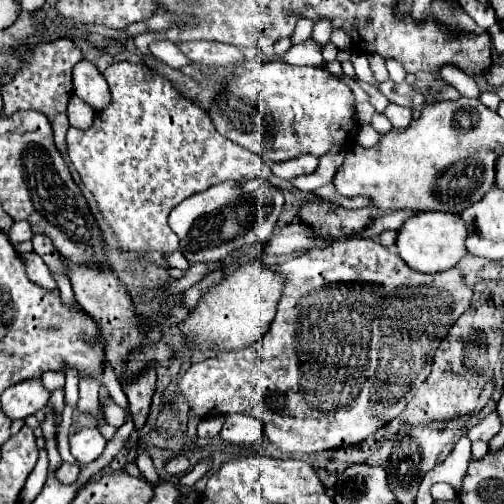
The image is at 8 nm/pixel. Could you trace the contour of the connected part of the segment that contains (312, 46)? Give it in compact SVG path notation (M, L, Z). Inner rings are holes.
M305 40L297 46L293 46L287 54L279 56L279 54L269 54L269 52L261 52L263 60L285 60L287 64L295 64L295 66L321 66L323 64L323 56L321 56L321 44L317 44L315 40Z

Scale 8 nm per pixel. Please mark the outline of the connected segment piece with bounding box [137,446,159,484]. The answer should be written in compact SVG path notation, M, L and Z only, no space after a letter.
M137 446L137 466L139 466L139 470L141 470L143 478L147 478L151 484L157 484L159 474L157 474L157 470L155 470L153 462L151 462L149 452L147 452L147 450L143 450L143 446Z

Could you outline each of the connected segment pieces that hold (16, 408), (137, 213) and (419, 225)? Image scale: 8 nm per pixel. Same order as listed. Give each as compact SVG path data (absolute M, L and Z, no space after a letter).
M31 378L5 390L1 396L1 404L5 414L9 414L11 420L17 420L17 418L27 418L37 410L45 408L49 396L51 392L43 386L41 378Z
M115 62L103 72L103 76L107 76L107 84L111 88L111 104L94 117L90 128L69 128L66 134L69 160L79 172L83 184L97 198L99 210L113 228L123 250L137 254L171 254L180 249L180 242L167 224L169 212L191 194L203 192L213 184L225 180L245 182L259 178L263 158L223 138L215 130L205 110L183 98L163 74L153 72L147 64Z
M429 210L429 212L415 212L411 218L403 222L403 226L397 230L397 252L409 268L425 274L443 272L453 268L467 252L465 252L465 236L467 228L461 224L459 214L449 214L441 210Z

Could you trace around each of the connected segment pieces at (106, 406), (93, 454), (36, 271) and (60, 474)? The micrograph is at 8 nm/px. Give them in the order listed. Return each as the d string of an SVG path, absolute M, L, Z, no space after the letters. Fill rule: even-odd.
M101 398L101 402L103 402L103 412L105 412L107 424L111 424L115 428L121 428L125 424L125 420L127 420L125 410L121 406L117 406L111 398Z
M83 428L69 436L69 444L71 444L73 458L79 464L89 464L103 454L107 440L101 436L97 428Z
M35 252L31 254L23 254L23 262L25 262L25 268L27 268L27 276L29 280L33 280L37 286L49 290L49 292L55 292L57 290L57 282L53 280L47 264L43 262L43 258Z
M63 464L63 466L55 472L55 475L62 484L73 484L79 476L79 464Z

